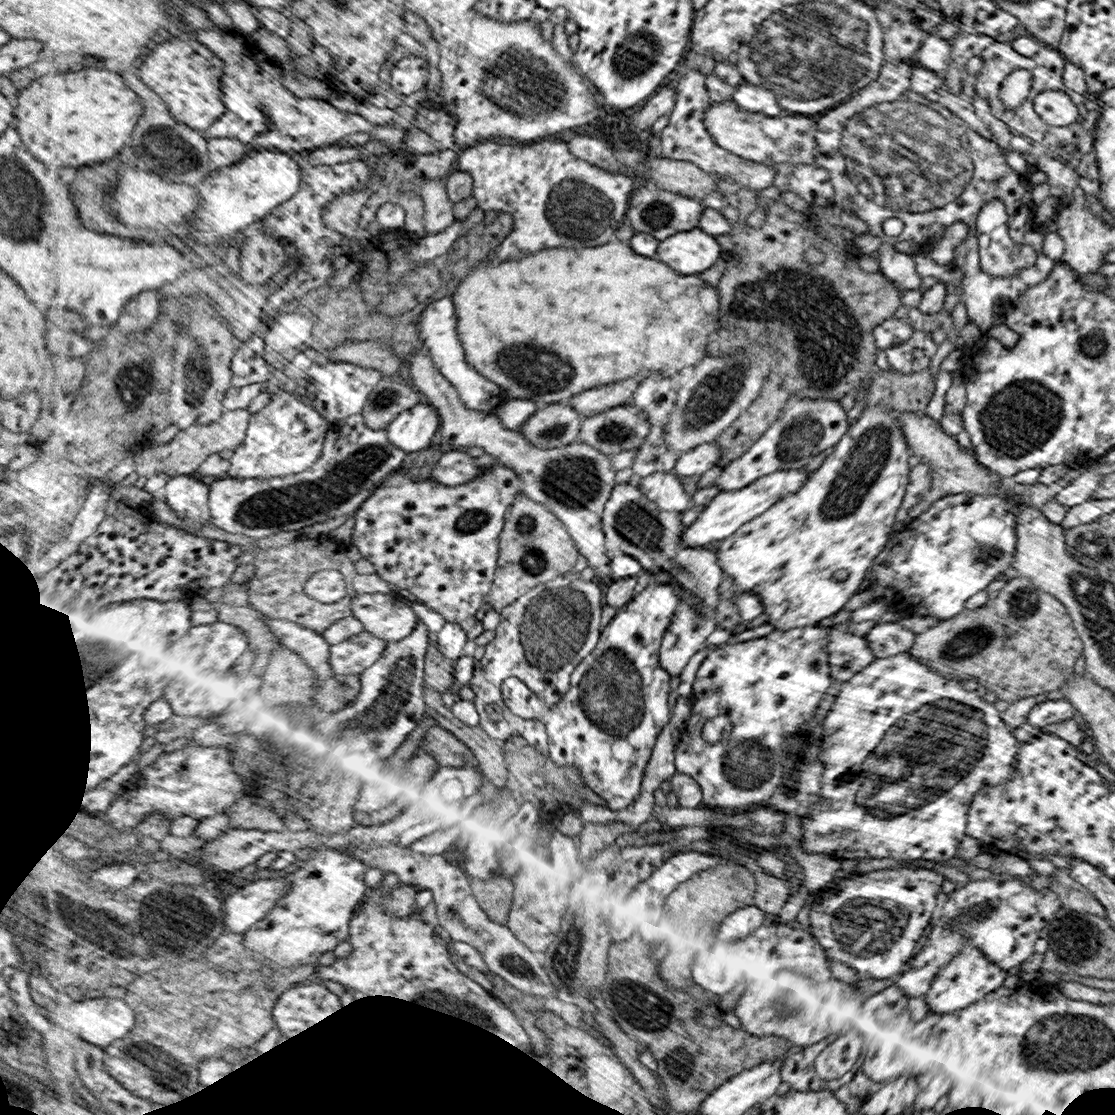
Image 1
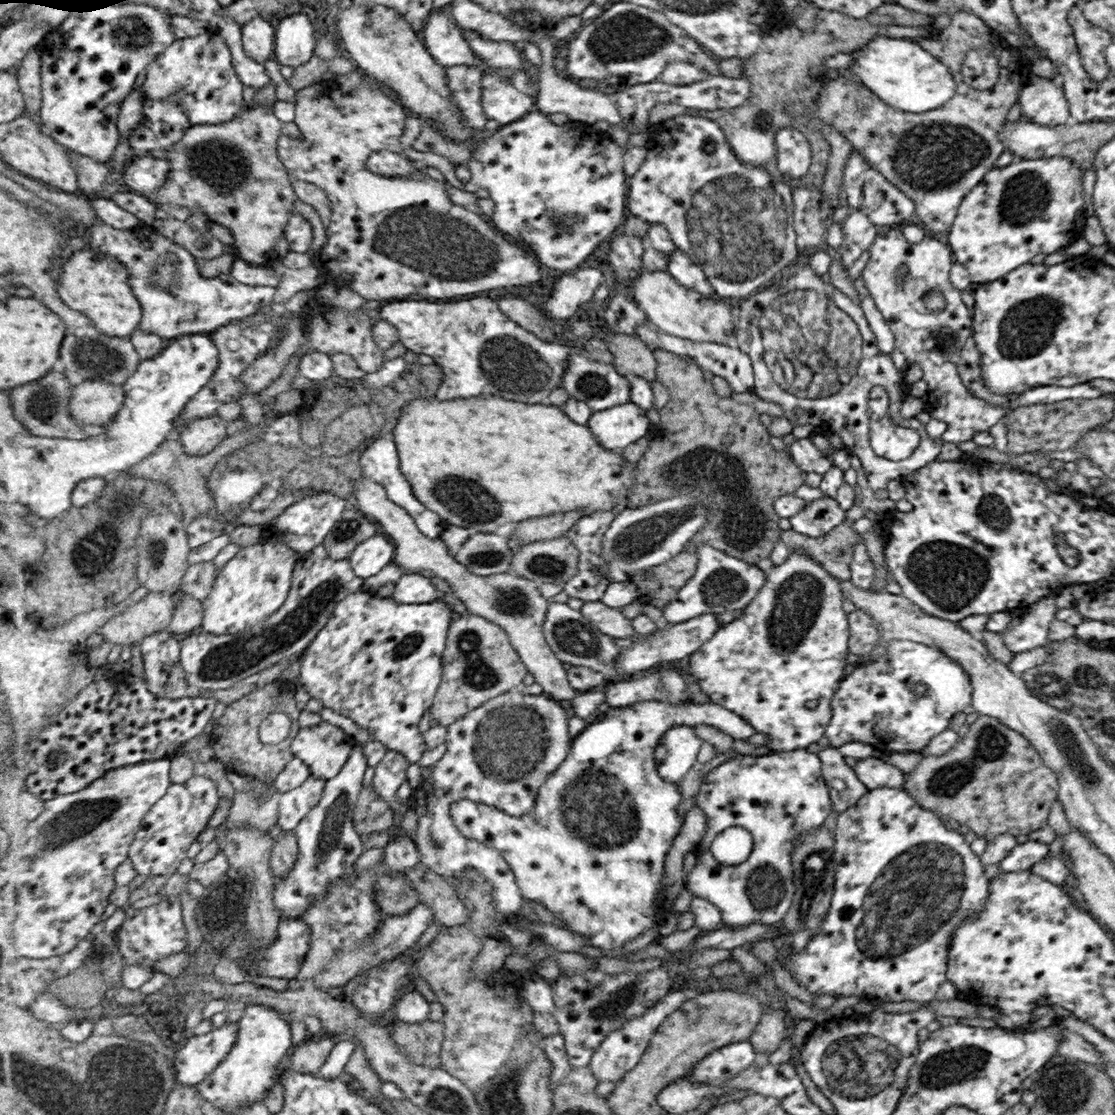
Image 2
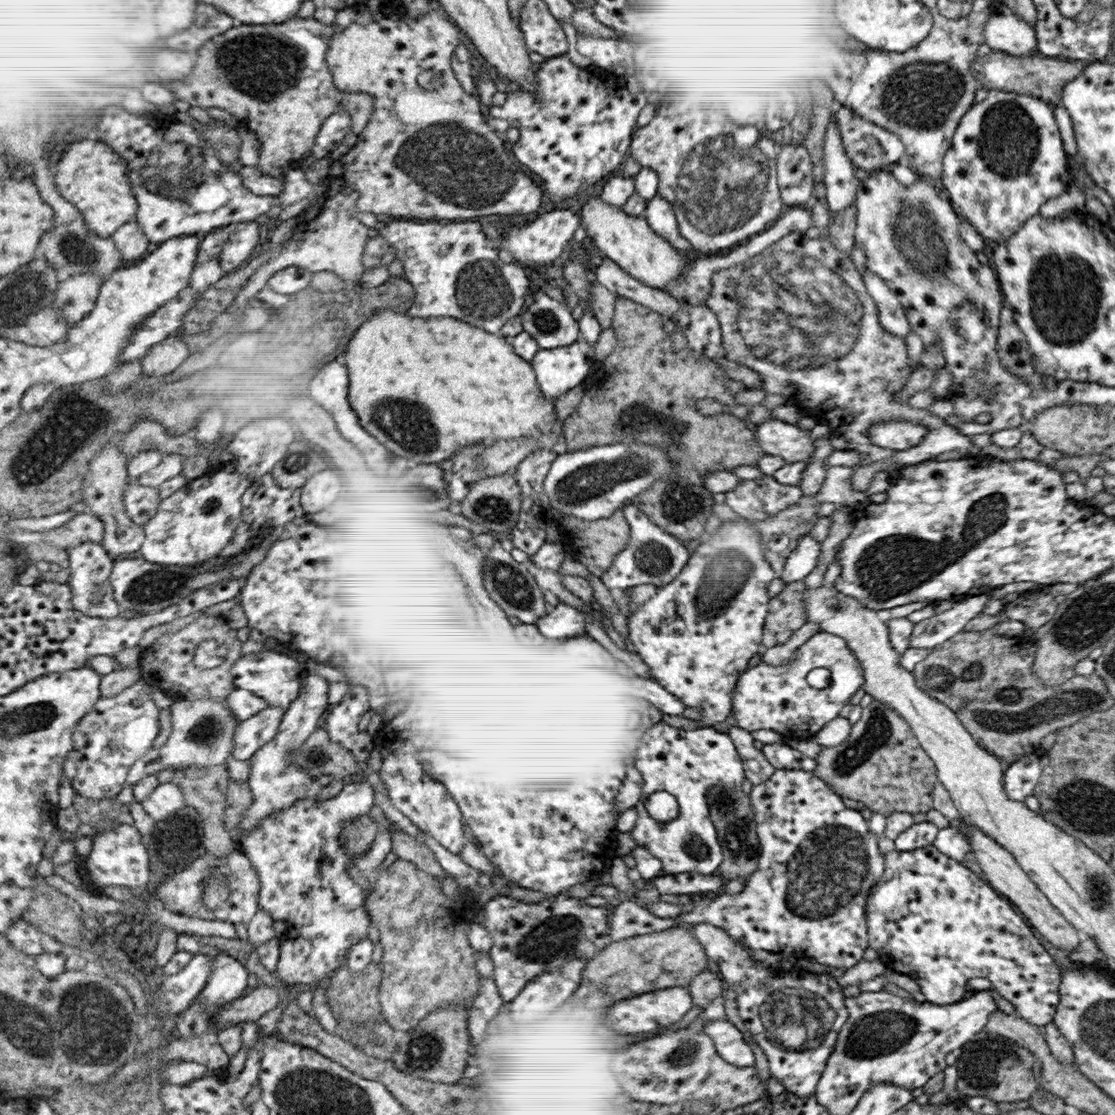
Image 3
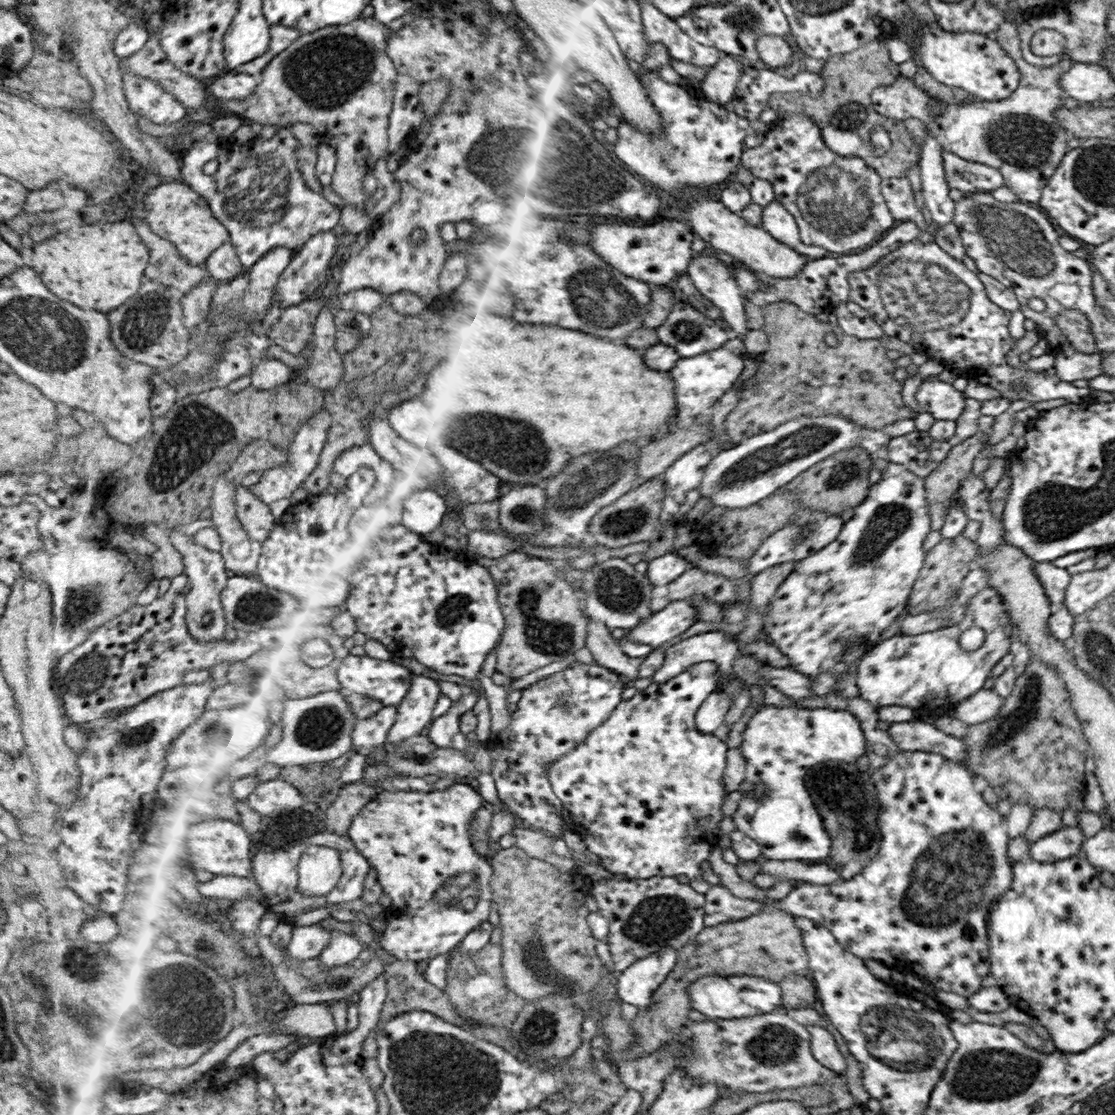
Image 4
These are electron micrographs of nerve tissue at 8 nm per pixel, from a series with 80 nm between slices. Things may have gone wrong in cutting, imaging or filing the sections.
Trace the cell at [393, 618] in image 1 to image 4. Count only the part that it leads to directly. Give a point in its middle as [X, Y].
[383, 680]

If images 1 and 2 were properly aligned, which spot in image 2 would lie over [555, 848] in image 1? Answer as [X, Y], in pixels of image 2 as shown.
[521, 985]

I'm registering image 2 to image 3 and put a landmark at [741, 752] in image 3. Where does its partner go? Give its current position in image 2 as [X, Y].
[829, 773]

